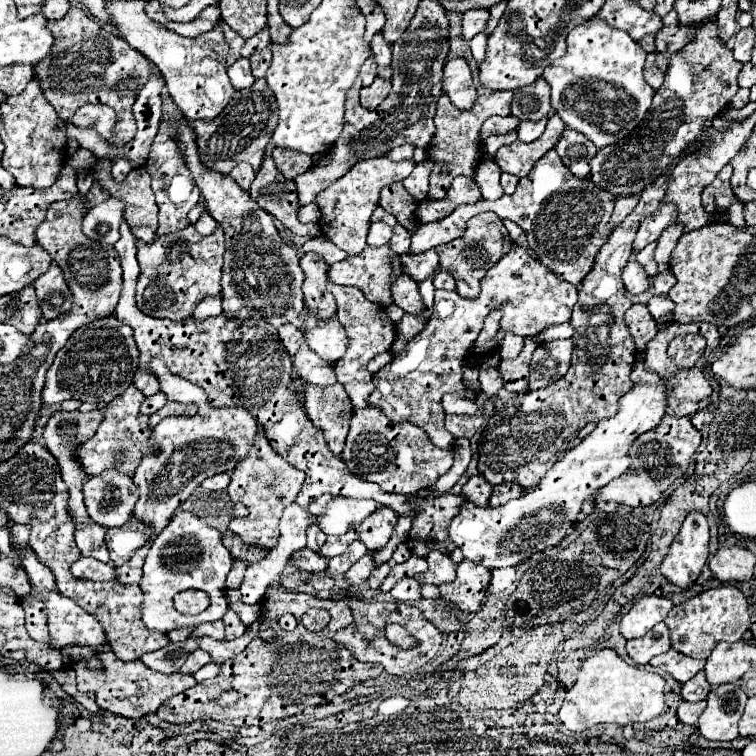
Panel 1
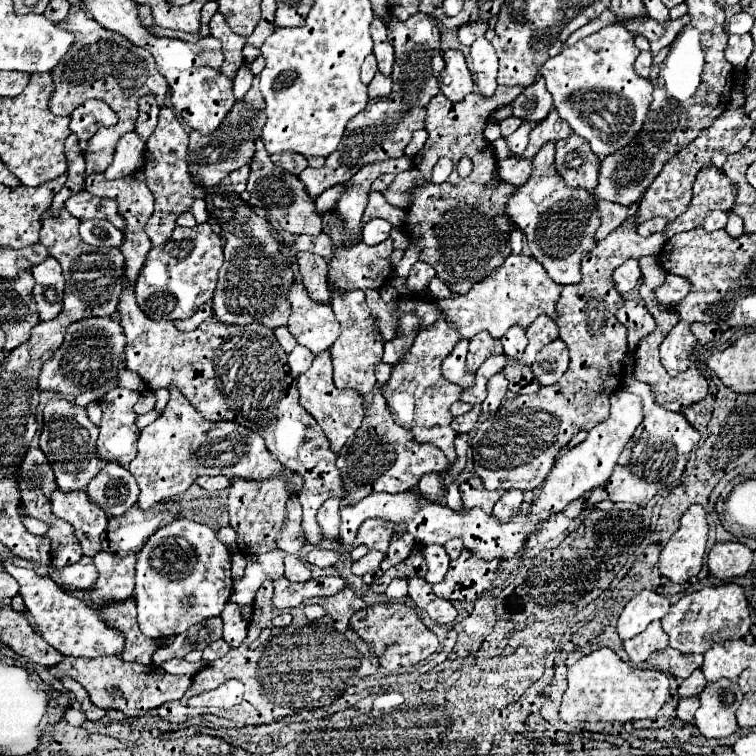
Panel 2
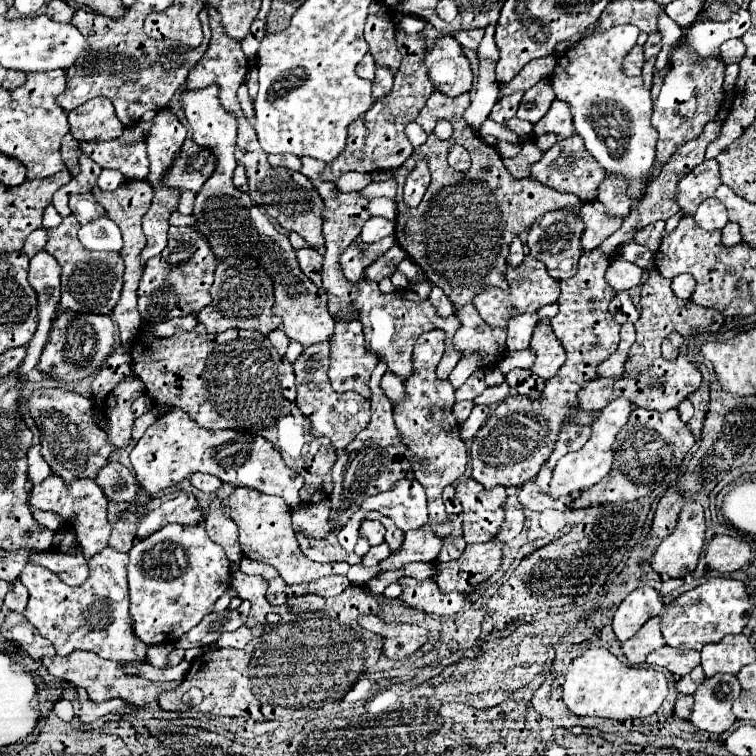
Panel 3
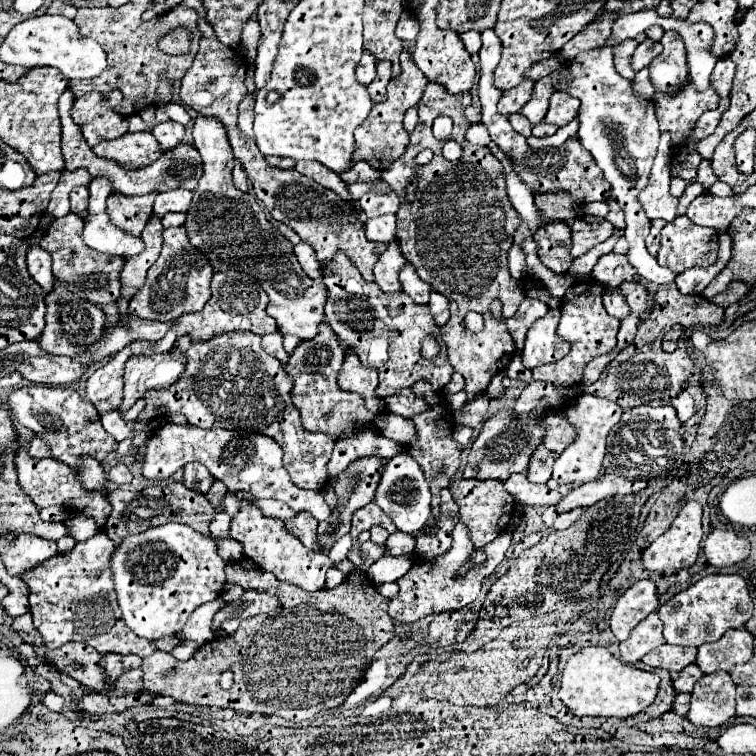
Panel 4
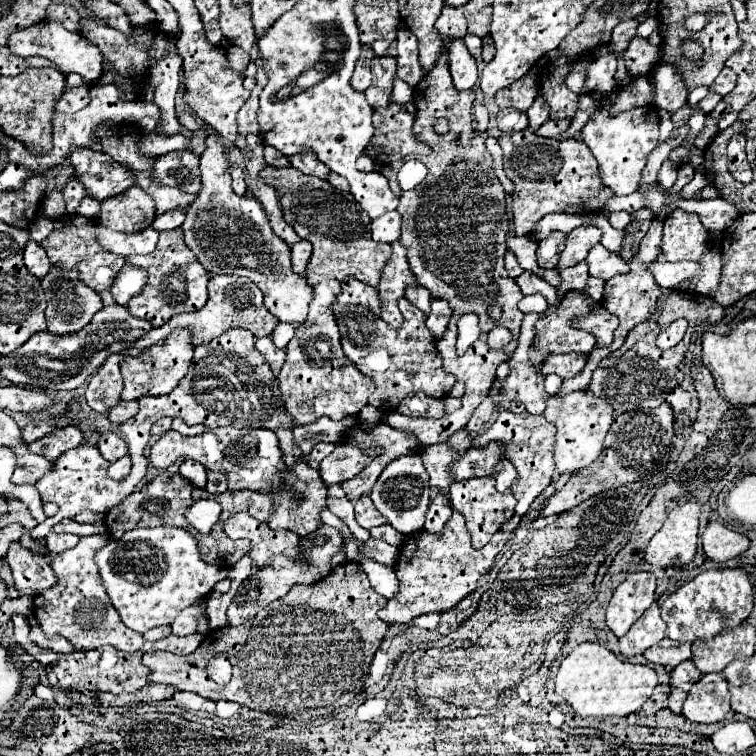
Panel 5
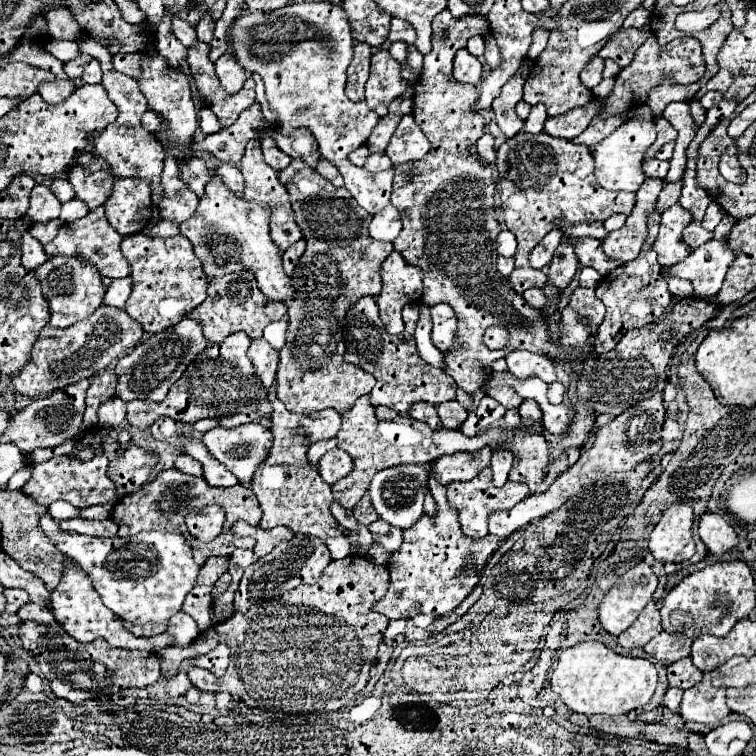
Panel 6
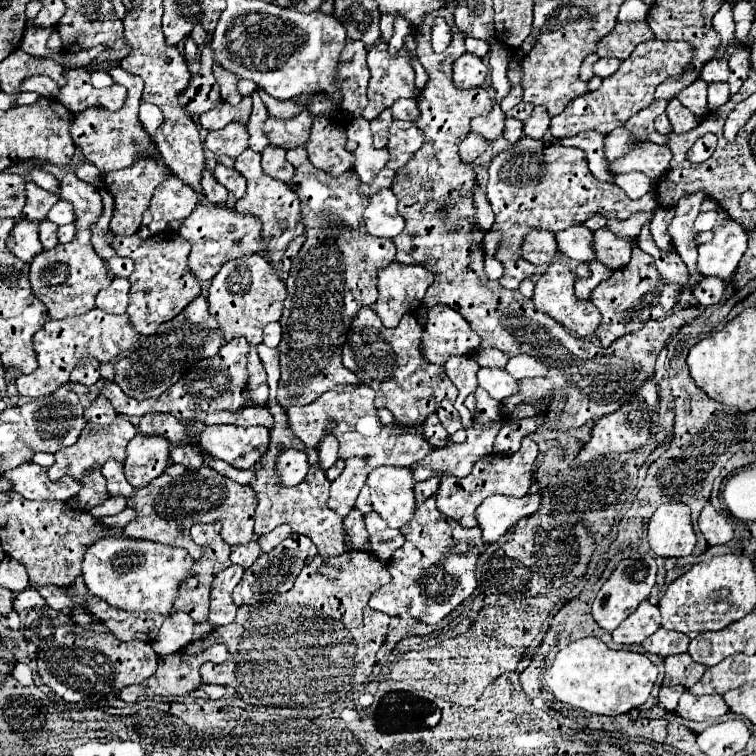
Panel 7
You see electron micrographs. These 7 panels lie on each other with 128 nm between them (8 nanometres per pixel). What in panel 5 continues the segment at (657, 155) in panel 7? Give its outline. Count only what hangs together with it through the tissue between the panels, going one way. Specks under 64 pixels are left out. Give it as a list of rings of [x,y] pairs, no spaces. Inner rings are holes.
[[[666,160],[658,172],[658,182],[662,188],[668,190],[674,184],[674,180],[676,180],[676,166],[670,160]]]

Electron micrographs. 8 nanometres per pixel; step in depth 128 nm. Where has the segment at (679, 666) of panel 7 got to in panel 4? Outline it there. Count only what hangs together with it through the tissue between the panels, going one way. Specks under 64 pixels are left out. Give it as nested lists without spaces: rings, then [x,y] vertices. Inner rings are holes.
[[[688,664],[684,670],[678,672],[678,678],[672,682],[676,692],[692,692],[694,684],[702,678],[702,670],[696,664]]]

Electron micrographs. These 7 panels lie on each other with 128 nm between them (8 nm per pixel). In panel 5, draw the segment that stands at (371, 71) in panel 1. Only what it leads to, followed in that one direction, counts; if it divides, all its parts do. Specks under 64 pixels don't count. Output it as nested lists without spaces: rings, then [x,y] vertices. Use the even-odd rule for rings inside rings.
[[[364,46],[364,56],[358,58],[356,62],[356,68],[354,68],[354,74],[352,74],[352,88],[356,92],[364,92],[368,86],[370,86],[370,80],[372,80],[372,74],[370,74],[370,60],[374,58],[374,52],[370,46]]]

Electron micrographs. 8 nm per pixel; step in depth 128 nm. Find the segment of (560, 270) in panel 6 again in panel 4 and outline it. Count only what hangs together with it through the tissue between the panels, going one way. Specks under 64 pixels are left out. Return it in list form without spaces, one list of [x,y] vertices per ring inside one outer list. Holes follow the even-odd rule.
[[[576,218],[570,228],[572,228],[572,250],[570,250],[572,258],[586,254],[592,246],[608,240],[614,234],[614,226],[608,224],[608,220],[604,218],[594,218],[594,224],[586,222],[584,218]]]

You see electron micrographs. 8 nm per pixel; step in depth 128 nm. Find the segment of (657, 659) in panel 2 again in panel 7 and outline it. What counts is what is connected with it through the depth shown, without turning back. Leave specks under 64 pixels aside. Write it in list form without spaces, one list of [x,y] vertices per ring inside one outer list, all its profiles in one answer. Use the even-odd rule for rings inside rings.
[[[658,628],[652,636],[648,636],[642,646],[646,652],[650,654],[658,654],[662,658],[670,656],[670,654],[682,654],[688,650],[690,638],[686,634],[680,634],[676,630],[666,630],[666,628]]]

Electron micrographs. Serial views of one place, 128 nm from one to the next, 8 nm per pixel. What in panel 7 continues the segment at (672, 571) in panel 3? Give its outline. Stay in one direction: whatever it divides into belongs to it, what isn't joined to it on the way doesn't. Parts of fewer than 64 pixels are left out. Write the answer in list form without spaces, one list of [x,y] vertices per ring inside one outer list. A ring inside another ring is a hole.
[[[662,504],[648,522],[648,544],[664,558],[688,556],[694,550],[696,534],[686,504]]]

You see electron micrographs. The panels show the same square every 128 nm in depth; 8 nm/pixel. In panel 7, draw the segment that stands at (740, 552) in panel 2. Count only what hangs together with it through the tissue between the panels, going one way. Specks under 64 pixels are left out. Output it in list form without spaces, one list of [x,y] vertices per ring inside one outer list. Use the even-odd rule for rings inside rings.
[[[708,502],[698,518],[698,528],[704,534],[704,538],[708,540],[710,546],[714,544],[726,544],[728,540],[732,540],[732,526],[730,522],[714,510],[714,506]]]

